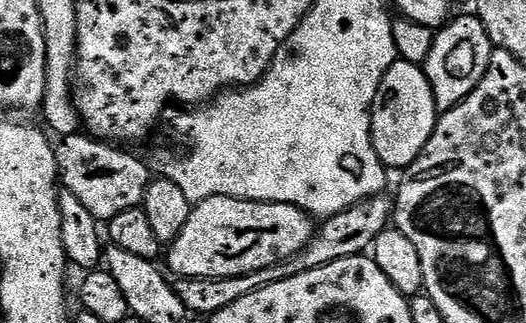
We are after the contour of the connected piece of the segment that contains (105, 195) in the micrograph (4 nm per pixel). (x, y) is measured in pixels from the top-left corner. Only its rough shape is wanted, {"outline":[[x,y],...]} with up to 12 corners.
{"outline":[[86,133],[57,140],[58,178],[99,221],[141,207],[152,171]]}

